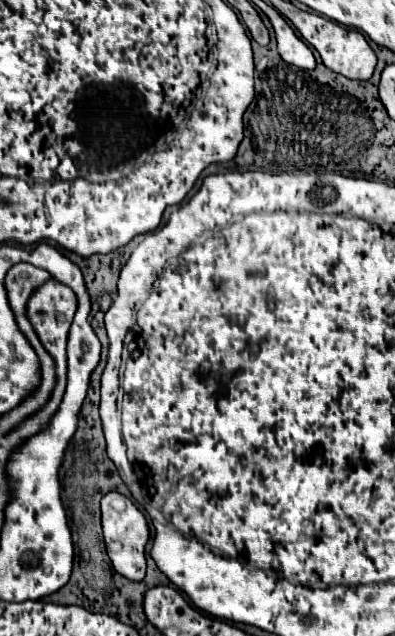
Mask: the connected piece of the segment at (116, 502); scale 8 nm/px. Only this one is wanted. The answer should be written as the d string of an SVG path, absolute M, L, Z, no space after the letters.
M108 493L102 497L102 537L104 537L106 553L116 573L120 573L130 581L142 581L146 575L144 547L148 543L150 531L148 531L146 517L128 497L120 493Z

